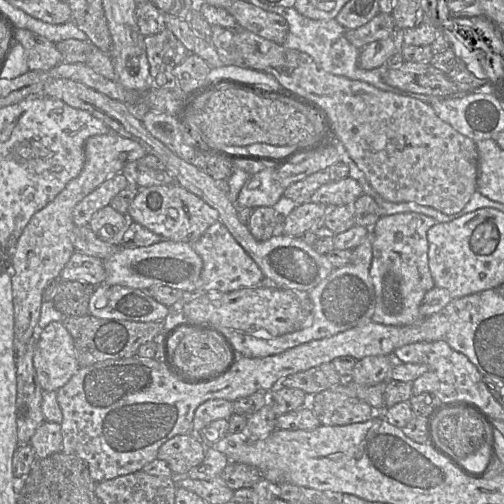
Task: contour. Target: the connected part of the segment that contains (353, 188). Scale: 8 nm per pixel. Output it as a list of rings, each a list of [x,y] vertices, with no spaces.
[[[346,177],[321,186],[313,194],[310,202],[326,206],[345,206],[353,204],[361,195],[363,195],[361,185],[355,179]]]

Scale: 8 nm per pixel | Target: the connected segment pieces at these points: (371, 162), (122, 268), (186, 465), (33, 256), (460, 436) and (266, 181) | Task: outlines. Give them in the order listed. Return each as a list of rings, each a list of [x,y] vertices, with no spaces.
[[[234,30],[234,43],[245,67],[265,72],[293,94],[318,108],[329,121],[333,137],[342,151],[353,160],[371,187],[386,201],[414,202],[455,214],[469,202],[477,189],[478,152],[476,143],[442,121],[431,105],[410,96],[380,90],[366,82],[326,72],[308,54],[276,44],[248,30]]]
[[[162,239],[160,242],[147,247],[120,248],[116,253],[104,260],[106,279],[104,283],[109,286],[121,285],[134,289],[148,290],[152,286],[161,285],[180,289],[186,293],[201,289],[201,272],[203,262],[194,250],[193,244],[187,242],[174,242]]]
[[[192,433],[176,435],[158,450],[157,458],[165,461],[177,475],[187,475],[205,457],[207,446]]]
[[[114,132],[88,138],[84,145],[84,153],[85,162],[80,174],[68,182],[51,202],[32,216],[11,251],[15,363],[16,355],[24,352],[27,343],[33,339],[37,341],[38,320],[46,285],[51,280],[59,278],[75,252],[72,242],[75,227],[72,220],[74,207],[110,176],[122,172],[126,163],[137,161],[148,154],[136,141]]]
[[[470,404],[443,407],[431,422],[431,436],[437,447],[452,458],[466,472],[484,474],[489,465],[493,466],[494,436],[493,425],[483,412]]]
[[[271,166],[250,175],[236,201],[239,208],[274,207],[284,196],[285,189],[277,181],[276,167]]]

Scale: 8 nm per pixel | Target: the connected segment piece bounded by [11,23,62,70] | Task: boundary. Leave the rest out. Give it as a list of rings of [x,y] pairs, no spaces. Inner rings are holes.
[[[12,24],[12,41],[23,46],[29,70],[49,70],[62,63],[56,44],[27,29]]]

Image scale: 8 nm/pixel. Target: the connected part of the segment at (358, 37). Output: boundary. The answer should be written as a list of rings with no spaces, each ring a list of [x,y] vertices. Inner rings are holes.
[[[379,12],[366,24],[345,31],[346,39],[358,49],[363,49],[369,43],[394,36],[395,25],[392,14]]]

